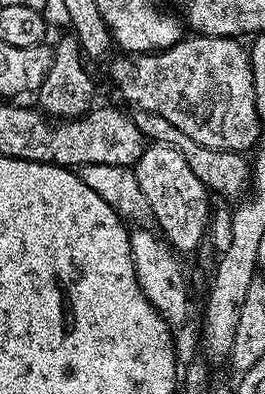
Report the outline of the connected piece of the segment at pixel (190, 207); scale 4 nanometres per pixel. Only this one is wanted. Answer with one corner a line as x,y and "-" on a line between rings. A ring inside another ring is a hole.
149,143
140,161
134,165
134,171
142,186
146,206
160,223
159,231
164,239
179,253
195,253
201,240
205,239
210,221
210,193
198,178
194,178
194,170
186,166
186,158
182,158
176,148

